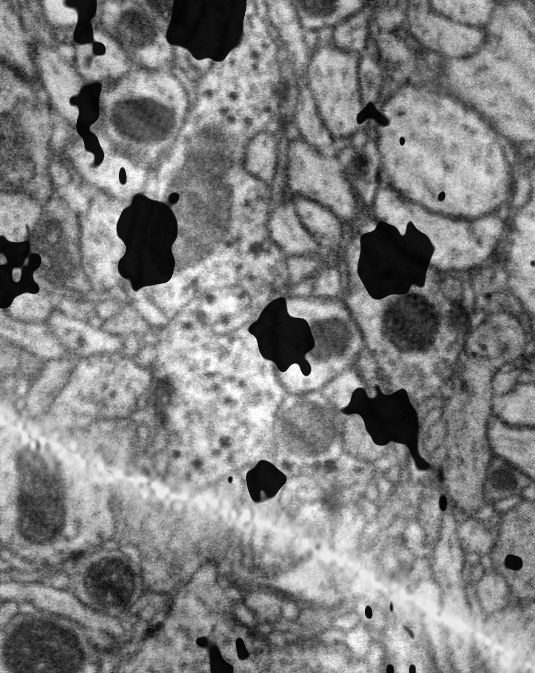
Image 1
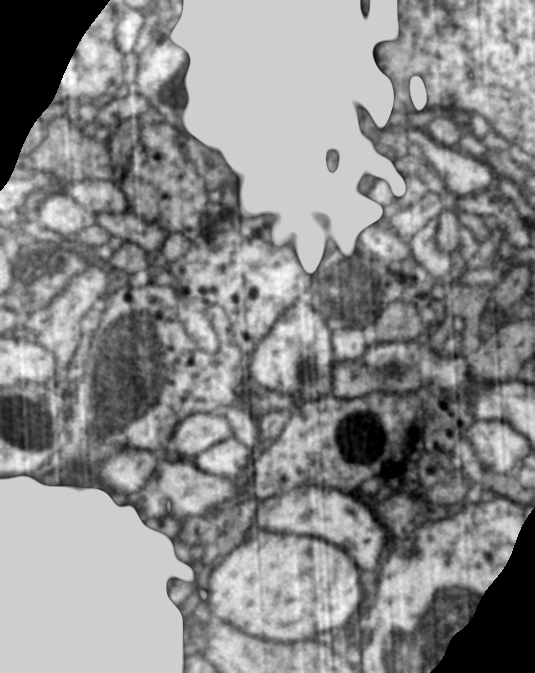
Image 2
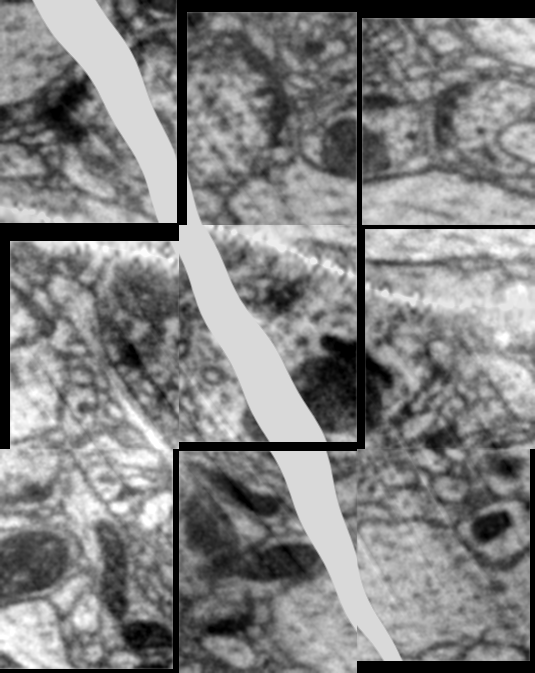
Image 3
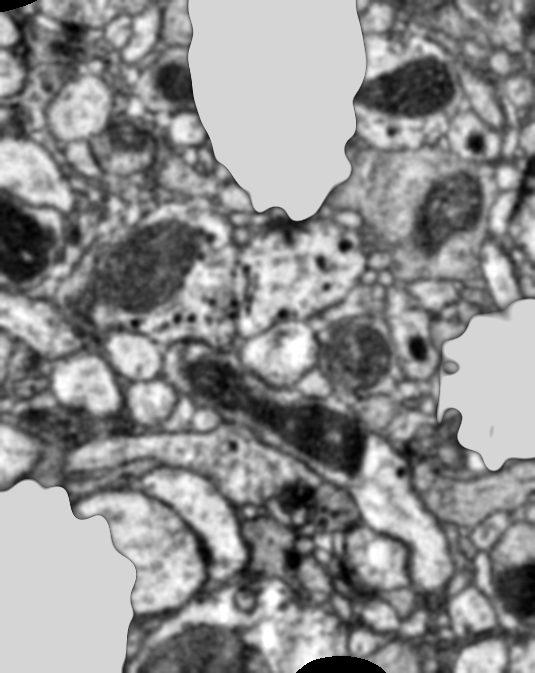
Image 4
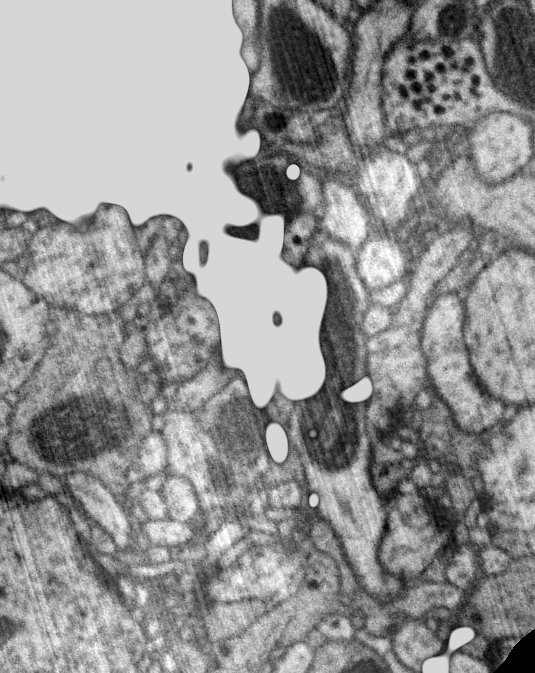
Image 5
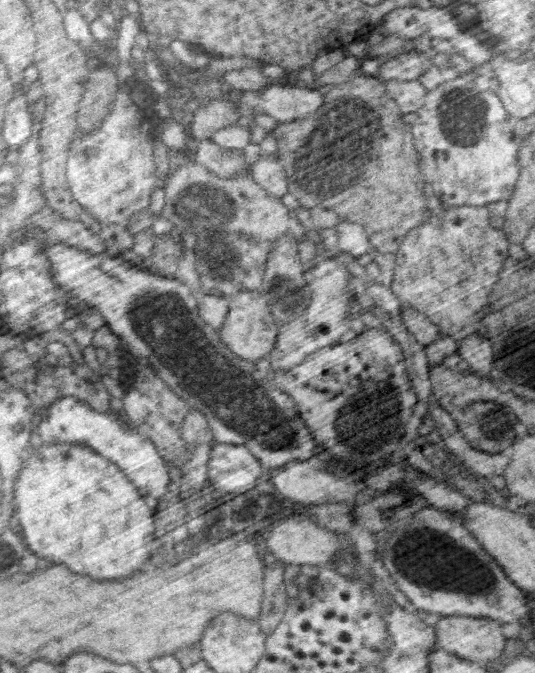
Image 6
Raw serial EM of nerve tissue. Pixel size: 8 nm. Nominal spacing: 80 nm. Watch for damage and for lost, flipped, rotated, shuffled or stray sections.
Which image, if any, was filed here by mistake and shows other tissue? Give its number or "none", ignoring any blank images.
3

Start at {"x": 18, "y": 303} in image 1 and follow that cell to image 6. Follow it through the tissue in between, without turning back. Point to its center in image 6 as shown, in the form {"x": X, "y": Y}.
{"x": 476, "y": 351}

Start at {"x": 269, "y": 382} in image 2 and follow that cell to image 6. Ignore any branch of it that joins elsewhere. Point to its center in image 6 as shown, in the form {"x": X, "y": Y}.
{"x": 250, "y": 330}

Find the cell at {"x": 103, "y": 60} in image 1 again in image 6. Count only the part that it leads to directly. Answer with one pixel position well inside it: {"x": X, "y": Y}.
{"x": 477, "y": 640}

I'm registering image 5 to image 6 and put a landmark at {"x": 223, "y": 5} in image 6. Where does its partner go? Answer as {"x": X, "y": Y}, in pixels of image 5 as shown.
{"x": 68, "y": 606}

